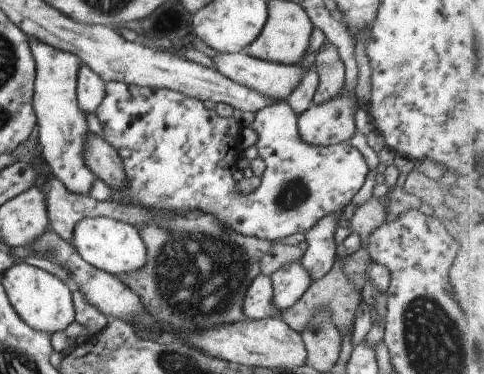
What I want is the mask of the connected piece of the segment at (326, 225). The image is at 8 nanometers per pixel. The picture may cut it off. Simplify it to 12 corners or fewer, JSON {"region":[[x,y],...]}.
{"region":[[340,214],[325,215],[304,233],[301,267],[311,282],[337,258],[333,233]]}

